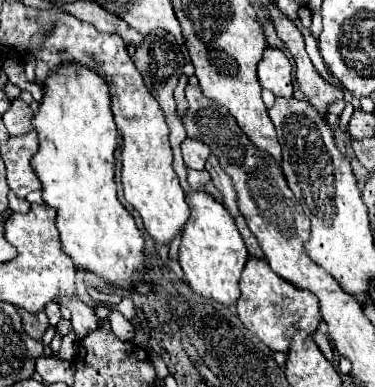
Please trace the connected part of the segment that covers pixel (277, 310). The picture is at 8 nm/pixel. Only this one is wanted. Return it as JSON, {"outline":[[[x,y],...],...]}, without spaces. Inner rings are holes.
{"outline":[[[249,256],[241,282],[239,282],[241,298],[237,300],[237,314],[241,322],[271,350],[287,352],[291,338],[297,330],[305,330],[307,334],[313,334],[321,322],[319,318],[319,302],[315,294],[307,290],[297,290],[291,282],[283,280],[279,274],[275,274],[265,258]]]}

